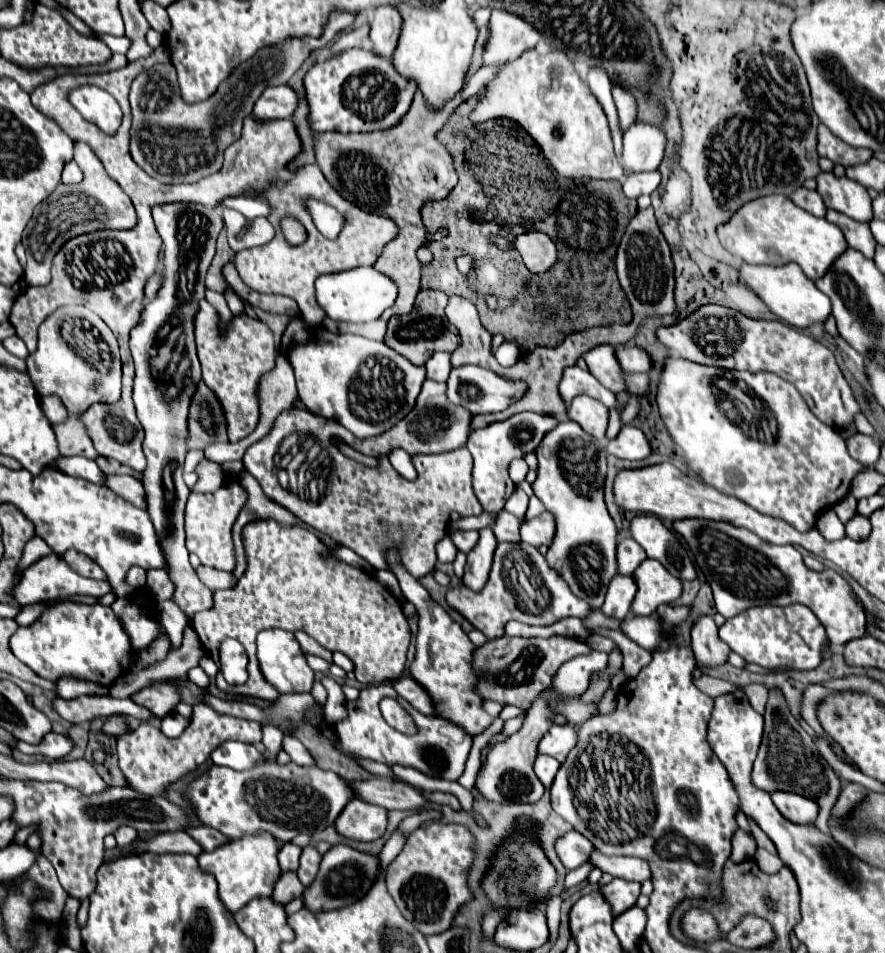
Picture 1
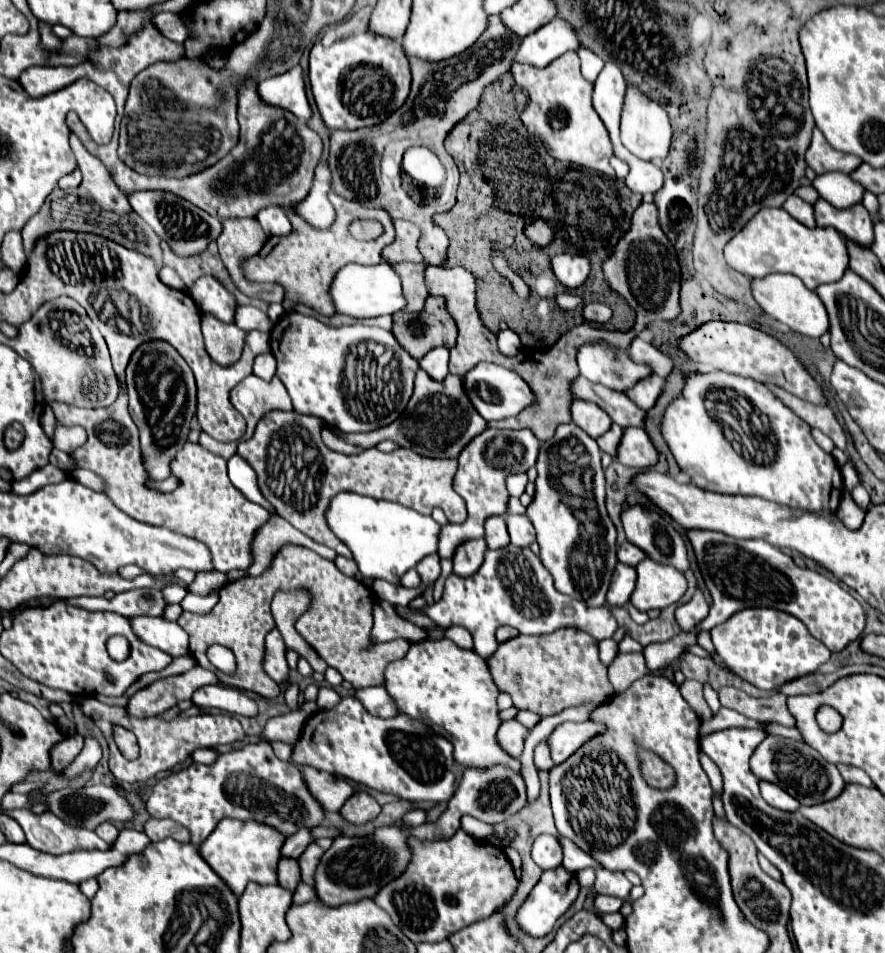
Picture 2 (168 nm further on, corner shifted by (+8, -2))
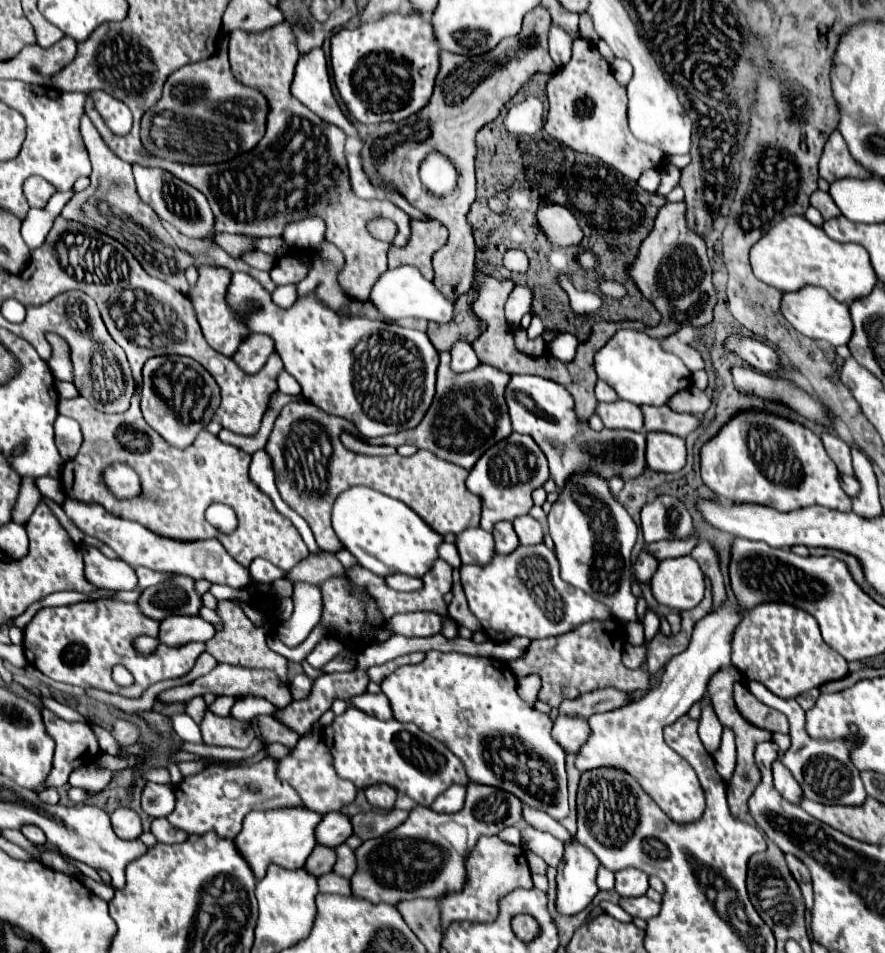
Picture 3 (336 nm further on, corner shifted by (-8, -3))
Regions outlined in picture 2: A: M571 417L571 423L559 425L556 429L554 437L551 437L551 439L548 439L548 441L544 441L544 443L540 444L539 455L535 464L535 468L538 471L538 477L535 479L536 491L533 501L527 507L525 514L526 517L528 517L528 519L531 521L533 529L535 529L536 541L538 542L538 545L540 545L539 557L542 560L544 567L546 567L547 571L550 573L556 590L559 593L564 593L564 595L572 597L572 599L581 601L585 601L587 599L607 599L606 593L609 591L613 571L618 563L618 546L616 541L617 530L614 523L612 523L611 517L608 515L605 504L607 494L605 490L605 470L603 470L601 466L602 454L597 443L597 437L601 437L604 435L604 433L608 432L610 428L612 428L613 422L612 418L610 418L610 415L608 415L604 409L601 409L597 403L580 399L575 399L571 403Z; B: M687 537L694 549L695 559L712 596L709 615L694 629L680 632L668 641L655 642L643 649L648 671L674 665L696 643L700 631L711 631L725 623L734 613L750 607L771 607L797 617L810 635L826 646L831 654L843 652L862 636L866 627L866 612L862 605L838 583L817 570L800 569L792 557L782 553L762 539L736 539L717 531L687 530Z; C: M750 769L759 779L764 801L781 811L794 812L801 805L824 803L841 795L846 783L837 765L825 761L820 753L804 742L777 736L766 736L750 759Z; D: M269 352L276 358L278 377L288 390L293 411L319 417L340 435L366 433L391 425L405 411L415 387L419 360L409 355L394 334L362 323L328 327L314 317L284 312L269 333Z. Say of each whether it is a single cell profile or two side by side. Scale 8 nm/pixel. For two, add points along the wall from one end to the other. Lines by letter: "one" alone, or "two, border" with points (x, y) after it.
A: two, border (572, 422), (575, 422), (596, 440)
B: one
C: two, border (759, 780), (764, 779), (774, 782), (801, 804)
D: one

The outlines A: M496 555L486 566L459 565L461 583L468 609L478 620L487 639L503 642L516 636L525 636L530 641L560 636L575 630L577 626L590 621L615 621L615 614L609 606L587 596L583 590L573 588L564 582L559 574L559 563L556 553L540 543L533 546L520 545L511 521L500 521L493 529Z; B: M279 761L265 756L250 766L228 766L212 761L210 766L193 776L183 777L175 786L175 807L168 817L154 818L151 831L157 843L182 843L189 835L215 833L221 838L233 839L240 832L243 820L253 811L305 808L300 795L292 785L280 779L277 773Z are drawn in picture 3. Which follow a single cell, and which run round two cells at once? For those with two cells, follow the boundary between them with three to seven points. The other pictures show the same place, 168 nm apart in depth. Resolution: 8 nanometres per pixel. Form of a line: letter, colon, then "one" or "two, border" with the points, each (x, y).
A: two, border (521, 545), (518, 545), (509, 553), (497, 554)
B: two, border (167, 817), (174, 826), (184, 830), (188, 835)

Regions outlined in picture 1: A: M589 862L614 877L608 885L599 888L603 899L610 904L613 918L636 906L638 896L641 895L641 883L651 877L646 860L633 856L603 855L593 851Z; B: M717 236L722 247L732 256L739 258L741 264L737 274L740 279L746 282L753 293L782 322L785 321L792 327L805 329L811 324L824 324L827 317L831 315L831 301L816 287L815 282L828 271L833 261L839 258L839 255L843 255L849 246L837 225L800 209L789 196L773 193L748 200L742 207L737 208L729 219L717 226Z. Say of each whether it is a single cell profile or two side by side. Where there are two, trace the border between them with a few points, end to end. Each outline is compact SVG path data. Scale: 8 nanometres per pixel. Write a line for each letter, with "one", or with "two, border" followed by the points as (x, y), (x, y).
A: two, border (614, 878), (637, 880), (640, 883)
B: two, border (741, 262), (779, 265), (788, 261), (794, 261), (809, 278), (815, 281)

